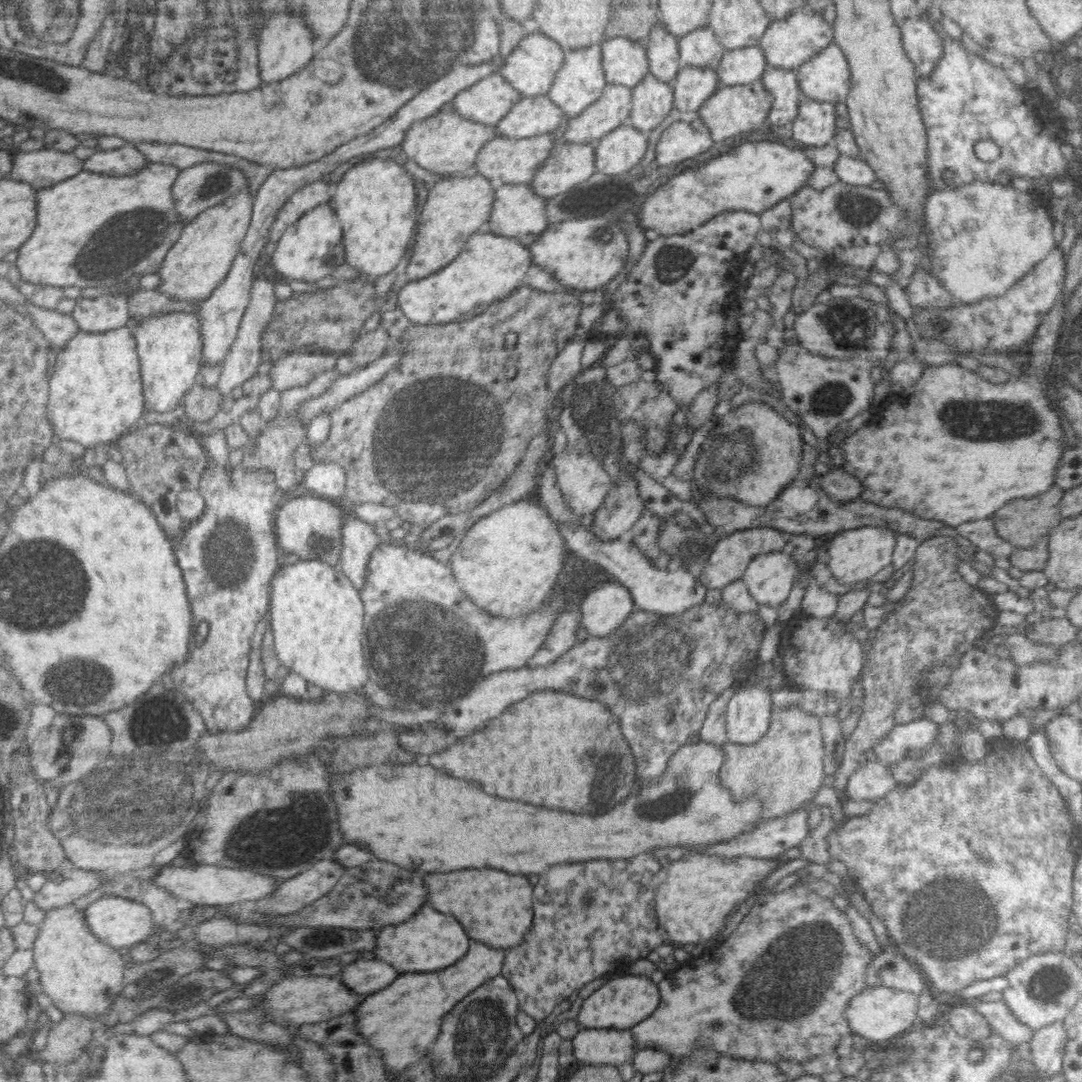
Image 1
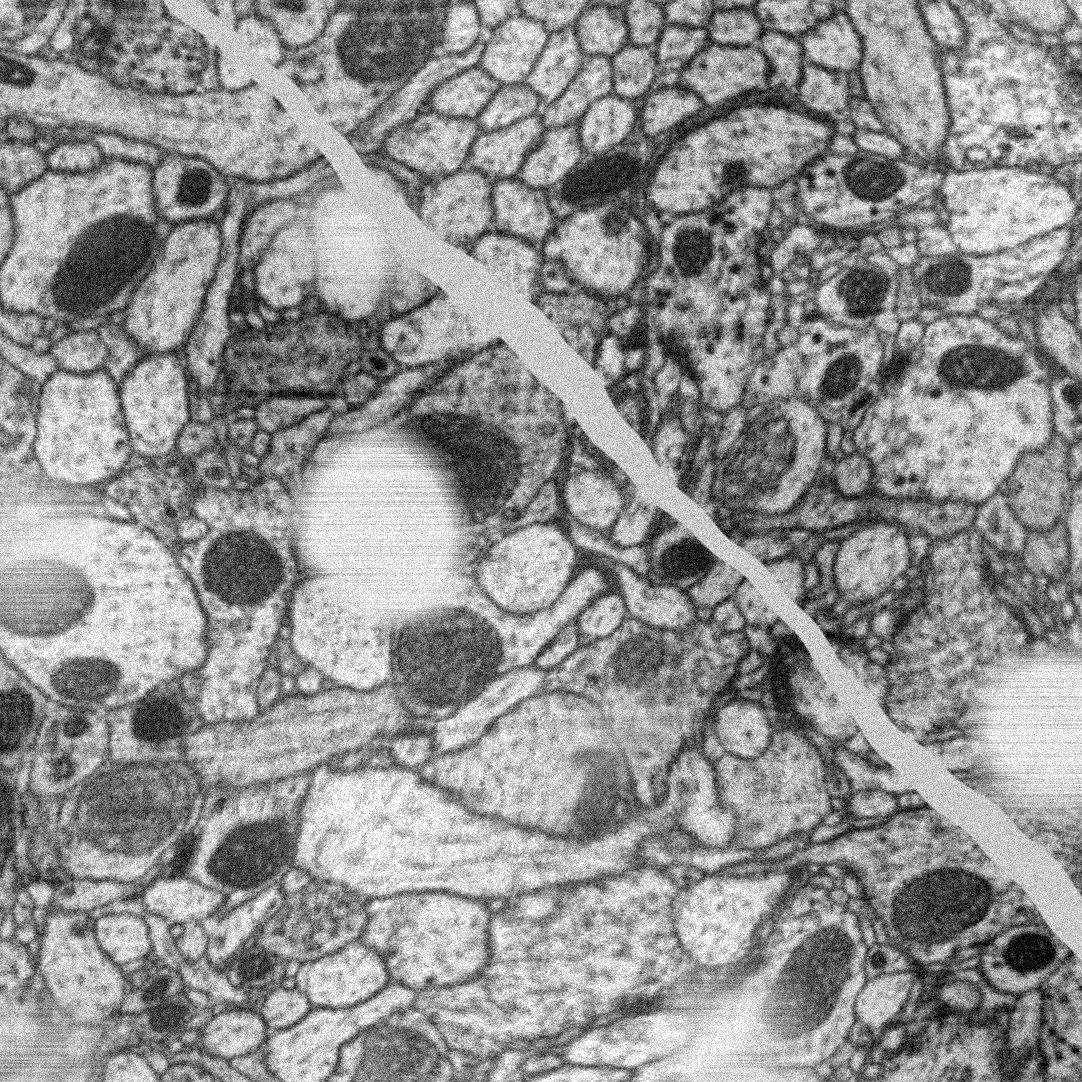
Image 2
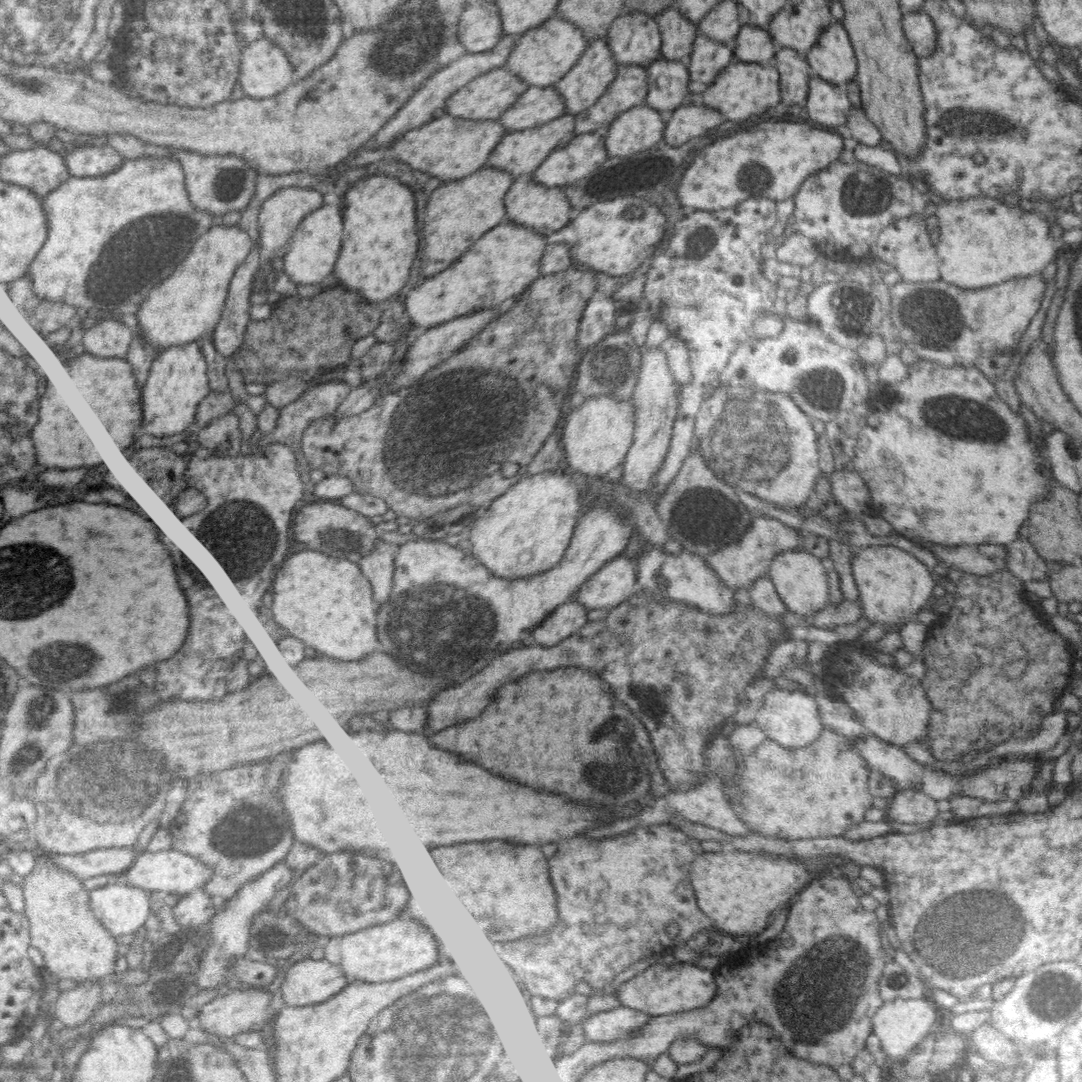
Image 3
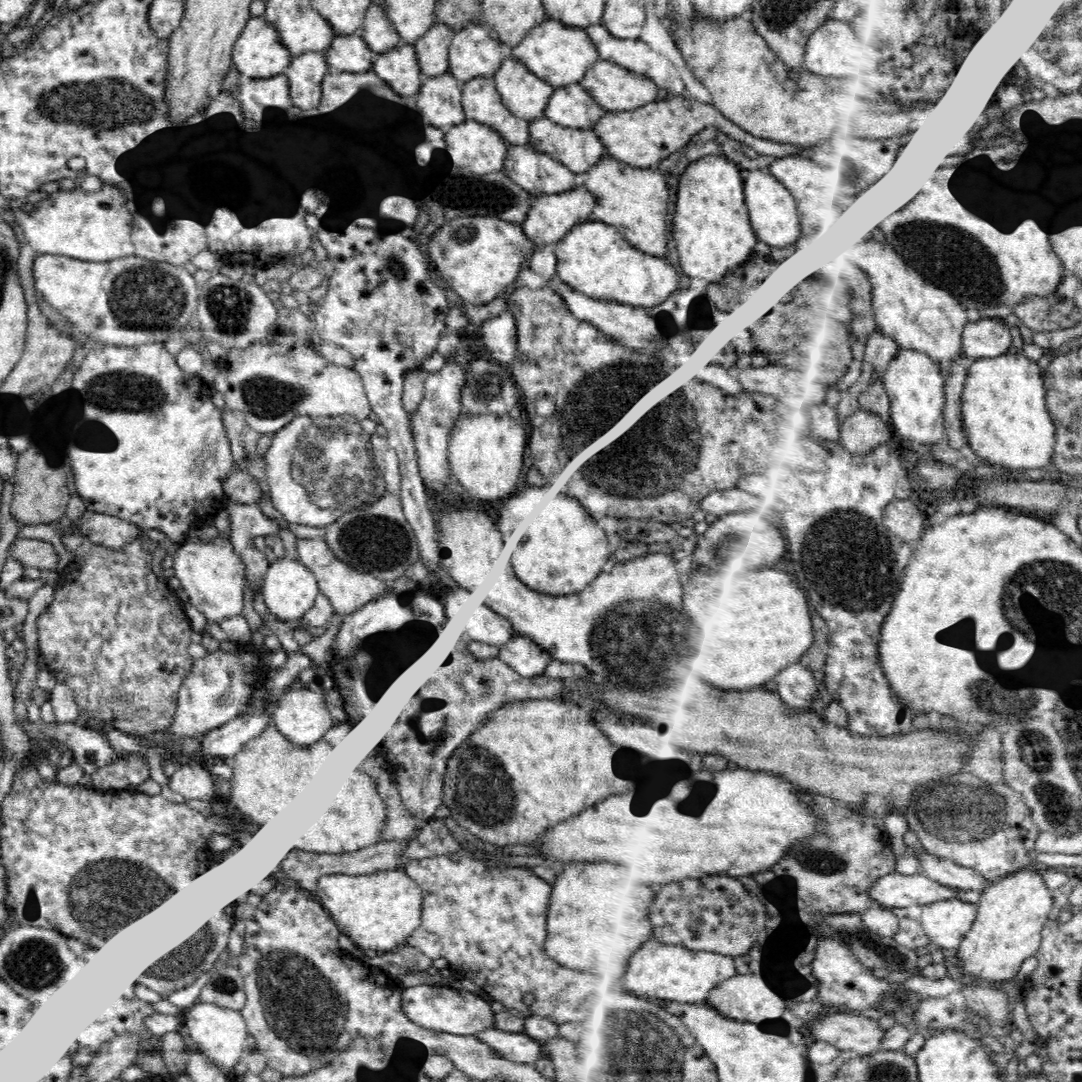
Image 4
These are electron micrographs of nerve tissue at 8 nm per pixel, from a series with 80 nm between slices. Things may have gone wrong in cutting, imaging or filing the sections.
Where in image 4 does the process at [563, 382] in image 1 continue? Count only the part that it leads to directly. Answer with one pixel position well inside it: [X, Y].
[498, 335]

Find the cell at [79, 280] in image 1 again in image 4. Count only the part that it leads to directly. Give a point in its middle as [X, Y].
[987, 245]

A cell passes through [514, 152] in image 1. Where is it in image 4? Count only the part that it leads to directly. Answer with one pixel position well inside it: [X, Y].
[578, 150]

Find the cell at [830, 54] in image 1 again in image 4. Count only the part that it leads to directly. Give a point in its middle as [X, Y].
[257, 54]

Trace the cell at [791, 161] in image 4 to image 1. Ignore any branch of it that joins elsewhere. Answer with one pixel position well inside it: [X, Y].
[305, 200]

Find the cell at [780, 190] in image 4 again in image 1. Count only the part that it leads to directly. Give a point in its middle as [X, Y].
[312, 248]

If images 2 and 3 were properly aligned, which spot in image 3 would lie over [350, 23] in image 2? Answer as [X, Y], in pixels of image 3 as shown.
[368, 30]

